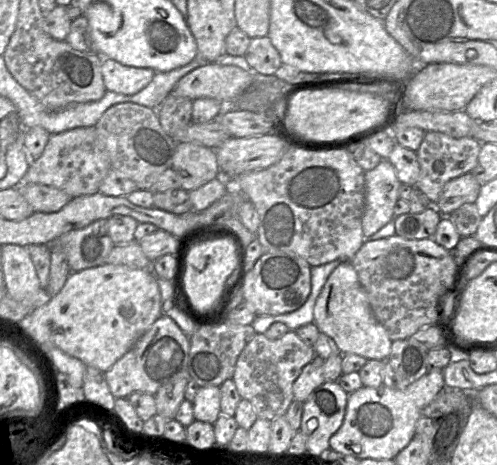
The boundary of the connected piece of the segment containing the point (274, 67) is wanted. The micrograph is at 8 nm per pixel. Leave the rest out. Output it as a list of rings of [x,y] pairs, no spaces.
[[[268,36],[251,38],[244,57],[254,73],[262,75],[275,75],[283,64],[278,50]]]

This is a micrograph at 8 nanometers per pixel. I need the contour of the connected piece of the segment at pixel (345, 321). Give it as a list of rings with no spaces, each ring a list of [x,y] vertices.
[[[350,261],[342,262],[328,277],[314,307],[314,323],[331,337],[342,354],[357,354],[366,359],[387,361],[392,341],[375,318],[358,274]]]

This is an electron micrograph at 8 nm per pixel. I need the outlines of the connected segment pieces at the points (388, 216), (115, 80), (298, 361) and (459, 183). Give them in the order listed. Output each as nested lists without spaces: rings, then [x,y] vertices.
[[[381,160],[374,169],[366,171],[364,179],[362,230],[364,237],[369,238],[394,218],[394,207],[402,183],[388,160]]]
[[[102,57],[101,72],[106,90],[124,95],[138,93],[156,74],[151,68],[125,66],[107,57]]]
[[[295,331],[275,340],[256,333],[239,355],[232,380],[241,398],[251,402],[258,418],[272,421],[285,415],[294,400],[294,382],[315,356],[314,348],[304,343]]]
[[[471,173],[447,182],[435,207],[442,216],[449,216],[463,204],[475,203],[481,185]]]

